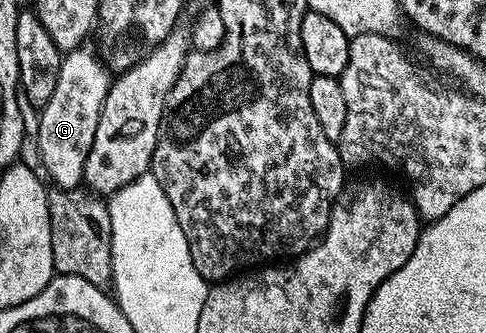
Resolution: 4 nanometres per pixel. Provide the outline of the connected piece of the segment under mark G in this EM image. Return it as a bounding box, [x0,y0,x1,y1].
[36,47,110,189]

